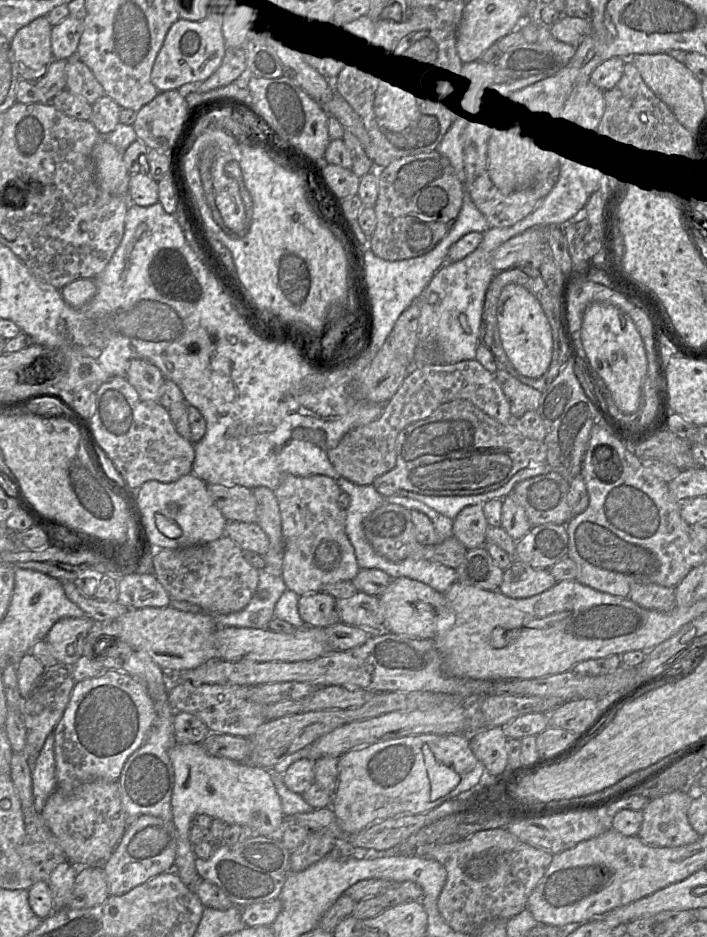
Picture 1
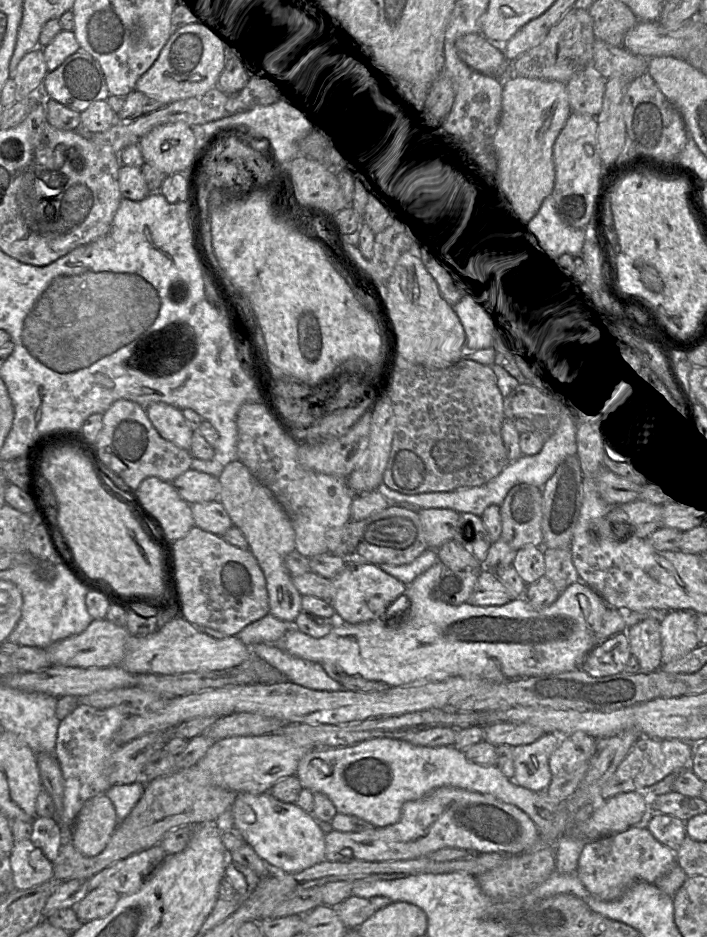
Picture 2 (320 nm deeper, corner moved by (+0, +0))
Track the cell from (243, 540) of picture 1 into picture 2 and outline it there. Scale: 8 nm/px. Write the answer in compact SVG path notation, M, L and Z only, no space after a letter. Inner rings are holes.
M219 500L190 505L195 523L194 527L222 536L233 525Z

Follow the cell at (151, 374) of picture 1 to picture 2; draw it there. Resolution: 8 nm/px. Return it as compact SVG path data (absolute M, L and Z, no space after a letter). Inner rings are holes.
M163 402L153 403L145 409L161 437L182 449L190 449L193 430L184 418L182 410Z

